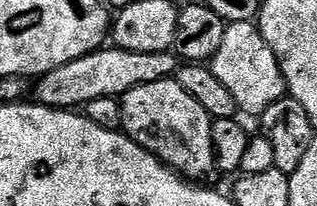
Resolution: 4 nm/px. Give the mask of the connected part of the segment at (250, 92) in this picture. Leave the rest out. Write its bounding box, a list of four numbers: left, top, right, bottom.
[211,21,286,119]

